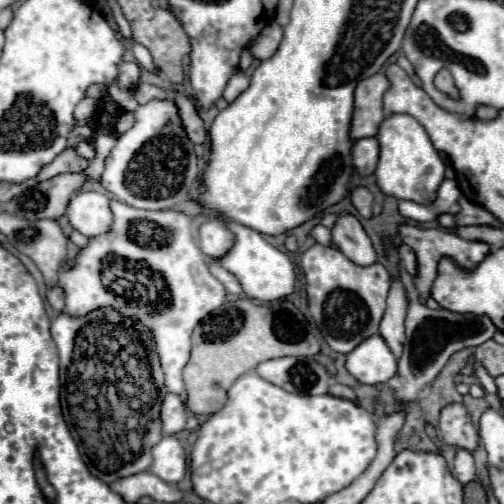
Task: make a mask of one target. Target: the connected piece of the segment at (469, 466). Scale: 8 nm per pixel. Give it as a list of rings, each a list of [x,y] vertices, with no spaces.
[[[464,450],[456,452],[452,474],[454,478],[458,478],[460,484],[468,484],[474,480],[474,458],[470,452],[464,452]]]

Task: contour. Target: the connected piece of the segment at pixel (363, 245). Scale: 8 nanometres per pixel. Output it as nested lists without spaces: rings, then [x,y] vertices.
[[[340,214],[336,226],[332,228],[332,240],[334,246],[358,266],[372,266],[378,262],[378,254],[368,234],[352,214]]]

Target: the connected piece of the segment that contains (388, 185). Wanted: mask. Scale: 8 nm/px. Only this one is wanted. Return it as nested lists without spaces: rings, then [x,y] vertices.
[[[394,114],[382,122],[376,138],[380,142],[380,160],[376,168],[380,190],[398,200],[412,200],[426,206],[432,204],[444,180],[444,162],[438,150],[434,150],[424,126],[408,114]]]

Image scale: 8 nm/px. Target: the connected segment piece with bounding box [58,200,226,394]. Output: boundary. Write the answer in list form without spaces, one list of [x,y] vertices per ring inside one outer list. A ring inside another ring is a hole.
[[[112,200],[110,204],[114,212],[112,230],[90,238],[88,246],[82,248],[76,256],[76,266],[60,274],[58,284],[66,292],[66,312],[72,316],[82,316],[92,312],[94,308],[112,306],[124,316],[130,316],[136,322],[148,326],[156,338],[160,362],[166,374],[166,388],[172,394],[182,394],[182,368],[190,358],[190,334],[194,330],[194,324],[198,324],[206,314],[222,306],[222,302],[226,300],[226,290],[210,274],[208,258],[200,252],[194,240],[190,216],[174,210],[138,210],[118,200]]]

